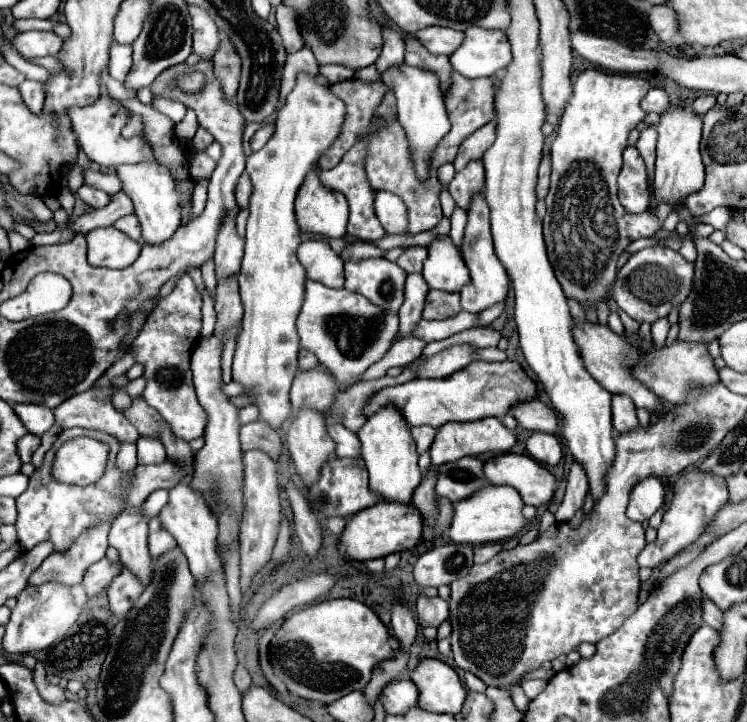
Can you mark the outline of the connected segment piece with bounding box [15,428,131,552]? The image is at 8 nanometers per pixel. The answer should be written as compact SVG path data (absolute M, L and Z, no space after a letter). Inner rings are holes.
M71 428L71 430L63 430L57 440L53 442L51 450L45 454L43 464L35 470L33 476L29 476L29 486L27 490L17 498L17 540L25 550L35 548L39 542L51 542L55 552L65 552L81 532L85 532L87 528L93 528L95 524L103 522L103 520L113 520L119 514L119 488L123 488L123 480L127 480L127 476L131 476L131 472L121 472L115 466L115 458L119 452L119 442L115 436L107 434L107 432L91 432L87 428ZM75 436L91 436L97 438L105 444L111 444L111 456L107 462L107 470L105 476L93 484L93 486L69 486L69 484L57 484L51 478L51 462L53 456L57 452L57 448L65 442L71 440Z

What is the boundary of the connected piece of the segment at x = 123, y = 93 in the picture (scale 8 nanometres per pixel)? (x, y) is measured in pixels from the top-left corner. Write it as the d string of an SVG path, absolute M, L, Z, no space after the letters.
M103 68L101 80L103 80L103 84L107 86L107 92L109 92L111 98L117 98L117 100L129 100L129 98L135 98L135 96L137 96L135 92L129 92L119 80L111 78L111 76L109 76L109 68Z

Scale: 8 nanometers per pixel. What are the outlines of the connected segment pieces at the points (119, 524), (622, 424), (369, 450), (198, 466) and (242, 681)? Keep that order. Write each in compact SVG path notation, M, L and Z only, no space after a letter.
M131 508L131 512L121 512L115 518L109 532L109 544L117 548L121 562L127 564L145 586L153 576L153 564L147 550L147 522L149 520L143 520L141 508Z
M613 394L611 406L613 406L613 426L617 432L625 432L625 430L639 426L639 420L635 414L635 404L631 404L629 396Z
M381 408L375 416L369 416L367 422L357 432L361 440L361 458L369 470L369 486L373 492L381 494L385 500L397 500L403 504L411 502L413 490L421 482L421 470L417 466L417 448L411 436L409 424L395 412L395 408Z
M209 336L199 342L191 356L193 384L197 390L197 398L209 414L209 422L205 428L205 446L195 454L195 474L191 486L201 490L209 508L215 512L219 520L219 546L229 544L239 530L239 514L243 510L243 462L241 462L241 444L239 444L239 408L223 394L223 378L221 378L221 350L223 340L219 336Z
M237 664L235 672L233 672L233 680L235 680L235 686L237 686L241 692L245 692L245 690L251 686L251 676L249 676L249 672L245 670L245 666L241 666L241 664Z

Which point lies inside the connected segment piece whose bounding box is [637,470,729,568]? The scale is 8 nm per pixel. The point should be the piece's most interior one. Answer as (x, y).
(698, 496)

